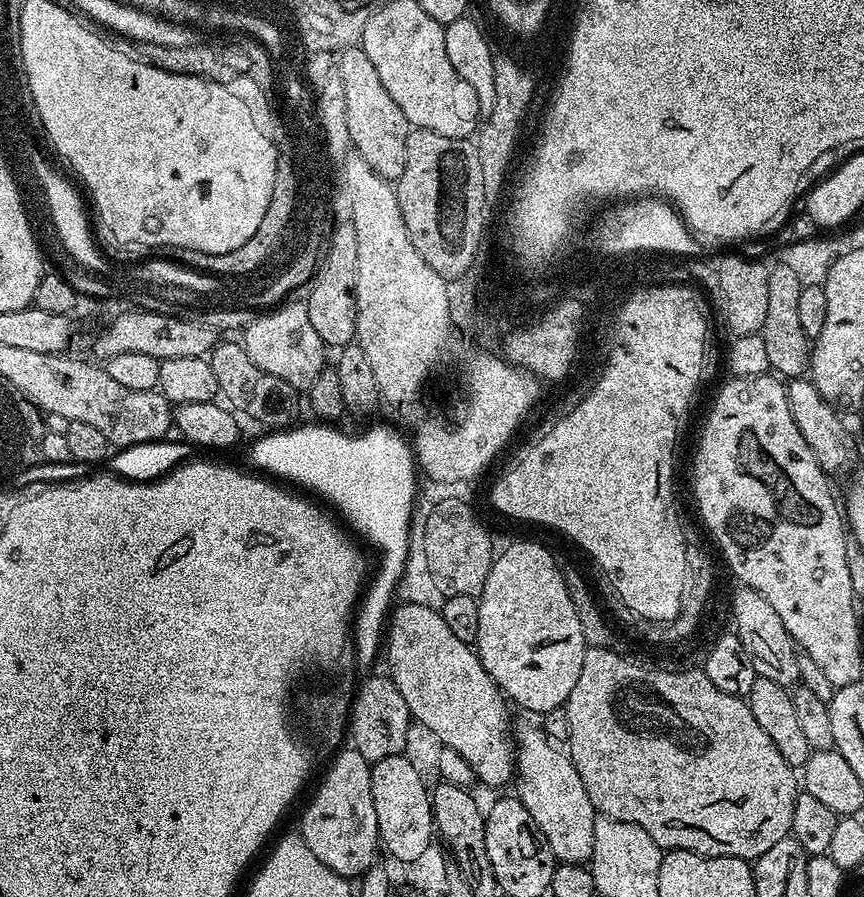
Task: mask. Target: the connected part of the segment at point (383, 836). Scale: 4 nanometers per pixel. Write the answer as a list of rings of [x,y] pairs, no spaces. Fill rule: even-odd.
[[[401,754],[382,758],[372,764],[370,790],[374,790],[374,810],[378,810],[378,830],[383,851],[388,851],[394,859],[401,860],[401,865],[414,863],[427,847],[434,844],[429,785],[422,782],[406,756]]]

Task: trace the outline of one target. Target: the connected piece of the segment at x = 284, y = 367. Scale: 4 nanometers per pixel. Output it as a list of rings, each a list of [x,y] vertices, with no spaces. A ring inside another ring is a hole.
[[[284,302],[271,310],[253,315],[250,324],[242,330],[242,336],[246,354],[250,354],[250,362],[254,362],[258,370],[266,370],[266,374],[282,378],[282,382],[292,388],[307,390],[318,374],[325,371],[326,346],[322,338],[318,338],[318,330],[314,330],[314,325],[310,323],[307,303]]]

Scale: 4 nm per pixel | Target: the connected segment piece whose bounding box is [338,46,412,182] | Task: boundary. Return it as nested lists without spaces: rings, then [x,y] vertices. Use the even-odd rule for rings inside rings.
[[[363,47],[347,48],[339,53],[338,59],[338,77],[341,82],[341,93],[344,94],[345,116],[352,145],[357,155],[360,155],[372,170],[385,180],[394,182],[405,169],[406,138],[411,132],[411,124],[399,109],[398,102],[395,102],[386,91],[386,86],[382,86],[382,81],[378,78],[374,65],[370,63],[370,58],[366,58]]]

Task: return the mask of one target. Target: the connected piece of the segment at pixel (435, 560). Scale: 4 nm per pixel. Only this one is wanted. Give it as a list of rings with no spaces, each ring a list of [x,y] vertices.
[[[464,498],[441,500],[431,511],[426,521],[425,548],[431,577],[446,598],[454,594],[476,596],[482,591],[494,559],[492,536]]]

